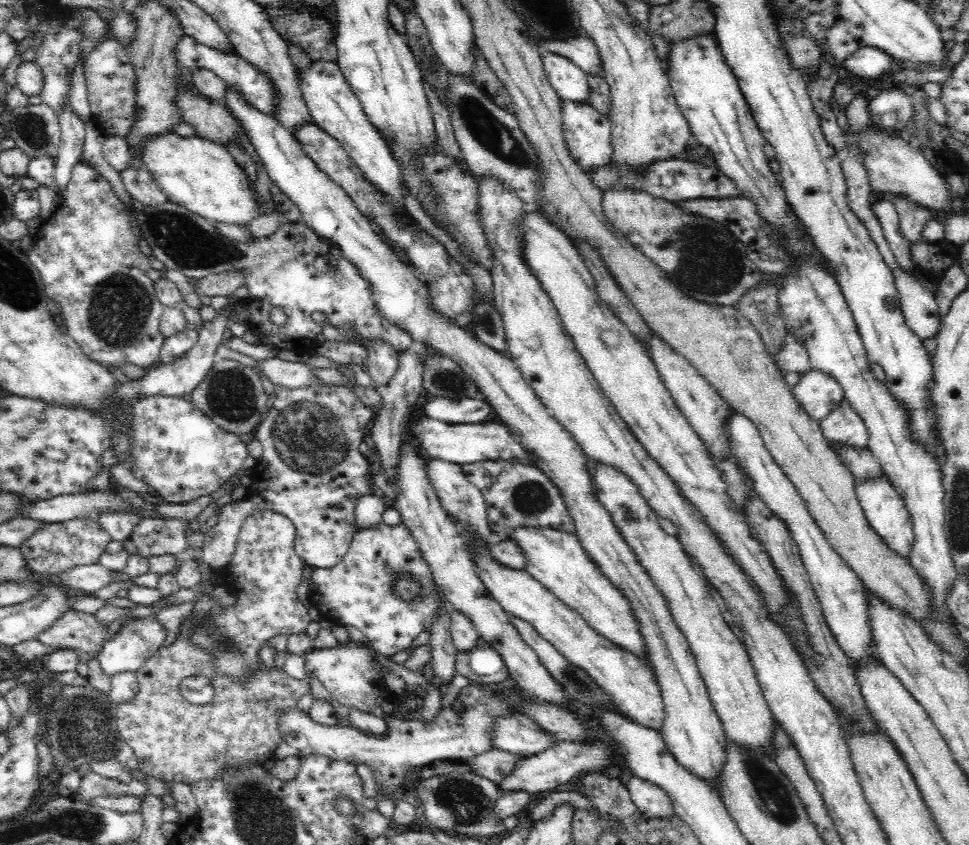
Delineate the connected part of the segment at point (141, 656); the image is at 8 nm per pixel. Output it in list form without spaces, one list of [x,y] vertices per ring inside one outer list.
[[[140,618],[138,622],[122,625],[121,629],[103,644],[97,658],[103,672],[108,676],[126,671],[136,672],[144,662],[158,652],[160,647],[164,646],[164,640],[166,640],[166,629],[160,625],[157,619]]]

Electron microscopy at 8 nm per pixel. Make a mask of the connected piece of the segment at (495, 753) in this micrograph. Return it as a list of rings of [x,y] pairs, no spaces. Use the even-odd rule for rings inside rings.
[[[493,748],[463,762],[471,768],[472,773],[490,779],[498,785],[498,782],[502,782],[516,768],[518,760],[520,757],[517,754]]]

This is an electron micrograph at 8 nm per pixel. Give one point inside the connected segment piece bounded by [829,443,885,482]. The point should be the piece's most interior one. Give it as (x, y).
(863, 465)

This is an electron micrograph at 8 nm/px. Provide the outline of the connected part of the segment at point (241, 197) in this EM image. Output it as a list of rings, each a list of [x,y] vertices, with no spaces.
[[[169,133],[147,139],[136,155],[168,201],[185,206],[206,220],[237,224],[241,228],[263,215],[248,175],[226,147],[196,136],[182,138]]]

